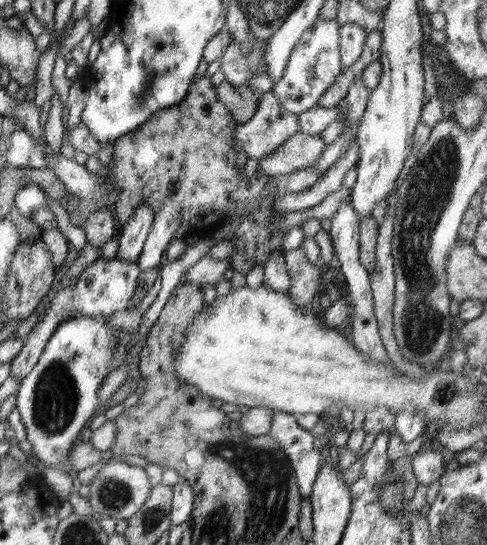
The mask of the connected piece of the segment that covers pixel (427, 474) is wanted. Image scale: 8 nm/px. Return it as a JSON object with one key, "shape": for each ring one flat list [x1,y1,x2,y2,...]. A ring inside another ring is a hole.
{"shape":[[438,440,430,450,417,452,411,456,413,473,420,485,429,485,436,481,445,472,442,466,442,454,444,445,442,440]]}

